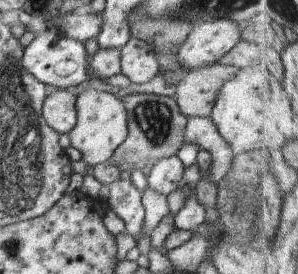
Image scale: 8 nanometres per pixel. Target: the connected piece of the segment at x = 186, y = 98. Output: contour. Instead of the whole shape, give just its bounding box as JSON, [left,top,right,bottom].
[174,65,237,117]

